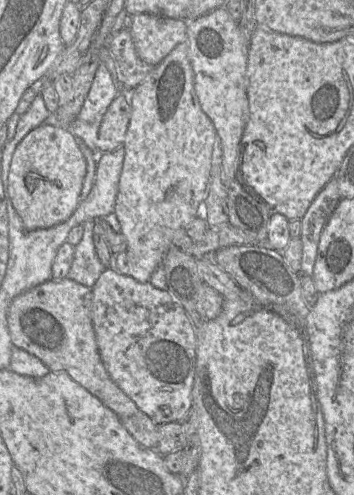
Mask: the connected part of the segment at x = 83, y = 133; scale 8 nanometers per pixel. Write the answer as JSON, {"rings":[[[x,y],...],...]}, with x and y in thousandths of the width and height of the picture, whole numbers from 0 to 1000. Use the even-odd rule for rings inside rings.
{"rings":[[[285,125],[226,228],[189,261],[212,277],[229,279],[266,309],[280,307],[274,283],[291,234],[333,188],[333,174]]]}

